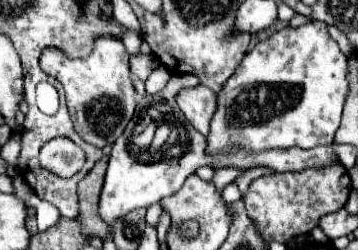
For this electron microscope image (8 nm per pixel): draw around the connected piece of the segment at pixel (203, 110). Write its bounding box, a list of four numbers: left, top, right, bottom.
[176,85,216,135]

